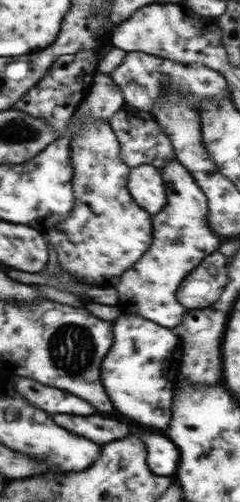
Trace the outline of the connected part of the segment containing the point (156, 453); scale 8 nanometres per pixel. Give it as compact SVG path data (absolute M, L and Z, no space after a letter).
M140 434L148 450L148 466L158 476L173 476L178 468L180 451L168 438L158 434Z

